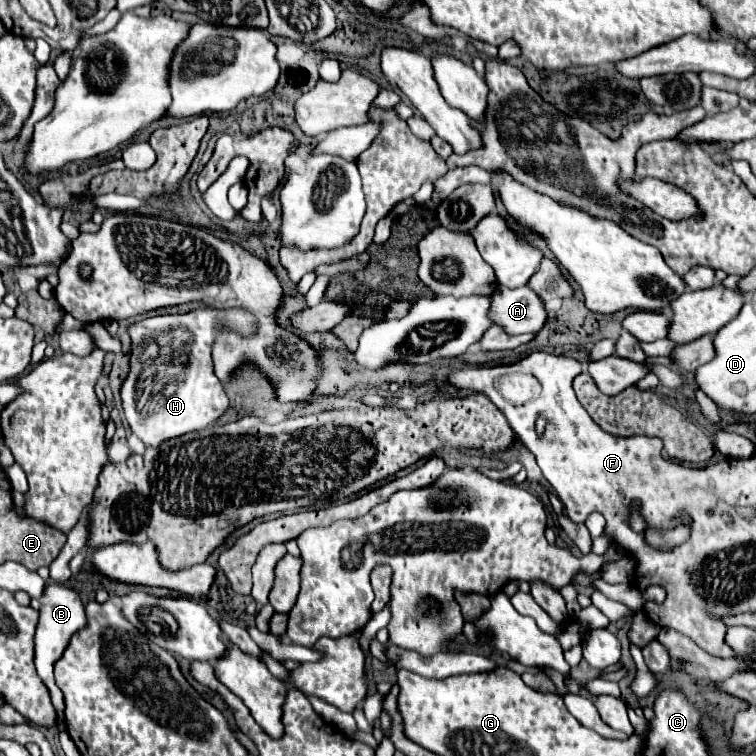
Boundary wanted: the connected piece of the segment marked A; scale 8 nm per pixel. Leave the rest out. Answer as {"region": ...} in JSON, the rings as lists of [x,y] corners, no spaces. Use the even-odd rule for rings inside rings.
{"region":[[[499,287],[491,301],[491,319],[509,335],[537,333],[547,321],[547,309],[533,289]]]}

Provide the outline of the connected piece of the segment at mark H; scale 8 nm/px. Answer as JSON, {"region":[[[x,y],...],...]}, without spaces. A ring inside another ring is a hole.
{"region":[[[201,305],[189,313],[179,315],[161,315],[137,321],[127,327],[131,335],[131,355],[129,355],[129,373],[121,385],[121,401],[125,417],[145,445],[159,447],[163,439],[181,437],[191,431],[201,431],[217,423],[217,419],[227,411],[229,397],[213,373],[211,347],[219,331],[233,331],[241,337],[253,337],[257,333],[257,317],[247,309],[213,309]]]}

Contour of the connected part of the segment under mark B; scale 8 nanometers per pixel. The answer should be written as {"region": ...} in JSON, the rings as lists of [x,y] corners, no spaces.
{"region":[[[65,583],[45,585],[39,601],[41,601],[41,607],[39,607],[39,625],[37,625],[37,633],[35,633],[35,667],[37,667],[37,675],[41,677],[41,681],[47,685],[47,689],[51,693],[51,701],[53,701],[53,707],[57,709],[57,715],[61,717],[65,705],[63,705],[61,689],[55,685],[55,679],[53,679],[53,665],[63,655],[65,647],[69,645],[71,635],[75,631],[79,631],[81,627],[85,627],[85,611],[83,611],[79,593],[73,591],[73,587],[69,587]]]}

